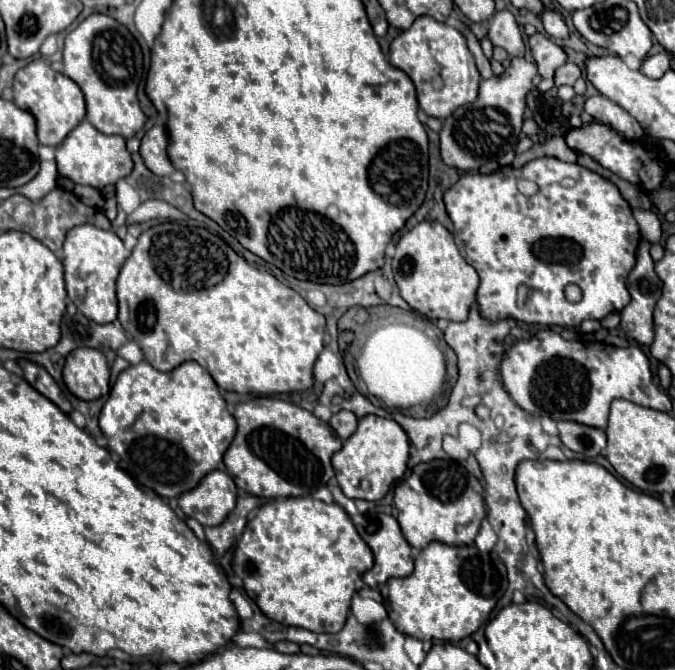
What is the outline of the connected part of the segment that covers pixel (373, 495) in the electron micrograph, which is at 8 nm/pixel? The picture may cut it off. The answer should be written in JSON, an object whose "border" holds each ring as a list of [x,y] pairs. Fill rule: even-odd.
{"border":[[[366,415],[358,419],[356,433],[348,437],[342,449],[332,457],[340,489],[350,499],[380,501],[388,493],[390,485],[404,475],[408,463],[408,449],[410,449],[408,435],[394,419],[378,415]]]}

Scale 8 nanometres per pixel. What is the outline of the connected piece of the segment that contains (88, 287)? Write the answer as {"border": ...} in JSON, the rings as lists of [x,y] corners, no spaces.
{"border":[[[78,225],[68,231],[64,247],[62,247],[62,265],[66,291],[78,311],[94,323],[112,323],[118,315],[116,301],[116,279],[130,257],[130,251],[124,247],[122,239],[110,229],[98,229],[94,225]]]}

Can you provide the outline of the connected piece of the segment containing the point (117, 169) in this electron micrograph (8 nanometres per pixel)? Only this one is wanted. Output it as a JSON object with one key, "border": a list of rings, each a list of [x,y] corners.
{"border":[[[86,119],[72,129],[66,139],[56,147],[56,165],[58,173],[72,179],[80,185],[90,185],[102,189],[106,185],[116,183],[118,179],[126,177],[134,167],[130,153],[126,151],[126,141],[120,135],[104,135],[96,127],[92,127]]]}

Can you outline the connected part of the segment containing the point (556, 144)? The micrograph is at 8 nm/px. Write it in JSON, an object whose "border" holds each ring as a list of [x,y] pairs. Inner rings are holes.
{"border":[[[550,137],[550,139],[546,139],[544,143],[532,145],[526,153],[516,155],[512,167],[522,167],[522,165],[526,165],[528,161],[538,159],[538,157],[556,157],[556,159],[566,161],[566,163],[576,163],[576,153],[574,153],[572,149],[568,149],[566,141],[564,141],[562,137]]]}

